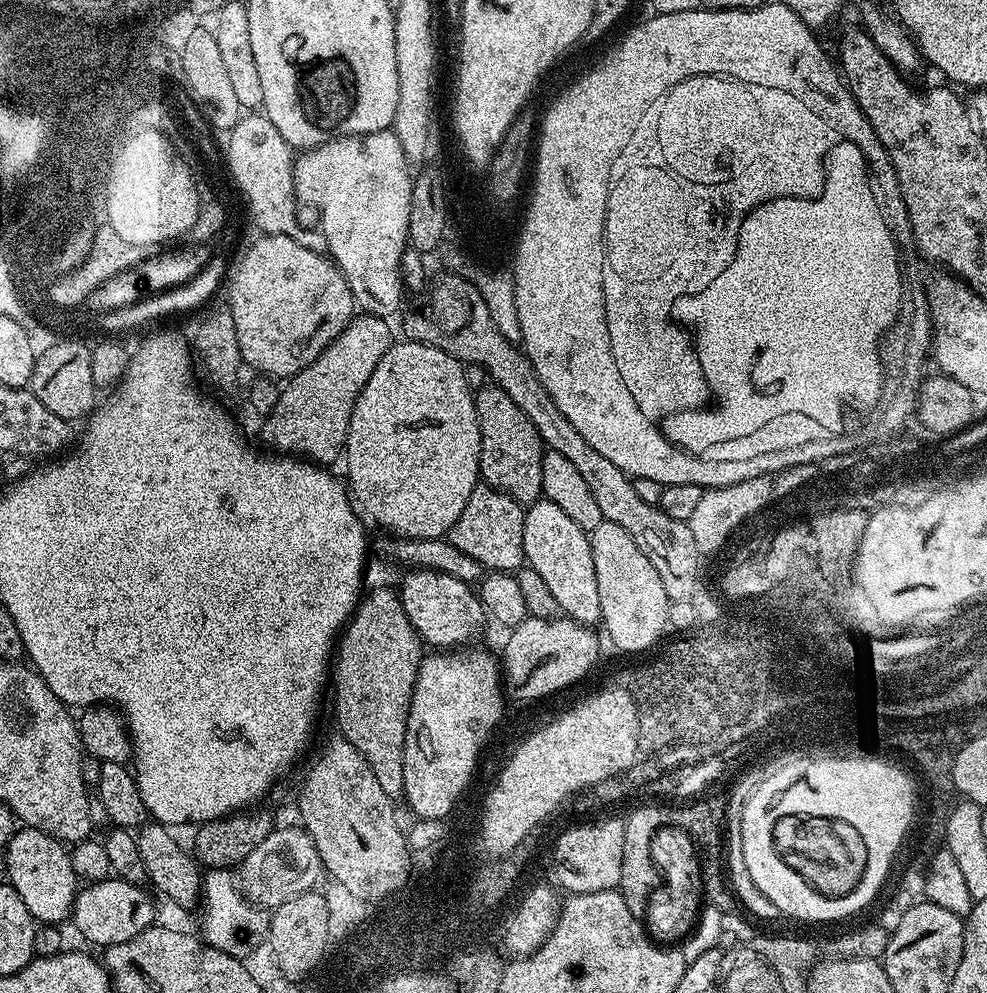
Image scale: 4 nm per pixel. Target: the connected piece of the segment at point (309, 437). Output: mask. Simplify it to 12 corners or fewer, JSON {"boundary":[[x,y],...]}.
{"boundary":[[353,315],[287,377],[260,432],[273,453],[332,466],[354,402],[394,343]]}

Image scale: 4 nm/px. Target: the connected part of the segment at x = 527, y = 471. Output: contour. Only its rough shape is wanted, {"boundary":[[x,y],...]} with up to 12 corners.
{"boundary":[[499,386],[475,393],[480,480],[527,506],[546,449]]}

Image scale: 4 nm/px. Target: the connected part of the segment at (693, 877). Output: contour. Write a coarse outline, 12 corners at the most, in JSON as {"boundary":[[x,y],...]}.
{"boundary":[[664,824],[651,839],[661,882],[645,931],[683,941],[702,905],[702,868],[689,834]]}

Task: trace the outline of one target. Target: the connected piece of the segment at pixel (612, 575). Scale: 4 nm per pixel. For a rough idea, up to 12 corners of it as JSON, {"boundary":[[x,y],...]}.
{"boundary":[[603,519],[590,533],[603,631],[647,653],[668,622],[658,570]]}

